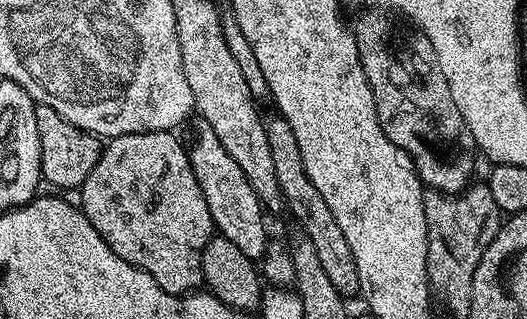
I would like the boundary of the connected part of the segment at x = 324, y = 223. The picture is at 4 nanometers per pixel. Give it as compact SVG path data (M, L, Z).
M279 113L264 119L264 128L270 141L270 153L274 160L274 174L278 177L278 189L284 195L287 210L292 210L294 218L300 222L299 230L314 241L314 249L318 253L318 261L322 261L322 270L326 277L334 284L334 289L345 297L360 295L358 281L358 265L354 265L354 253L350 253L350 244L342 233L338 221L334 221L334 213L330 213L330 205L326 205L322 193L314 189L314 181L306 173L306 165L302 165L302 153L298 150L298 140L294 137L294 129Z

